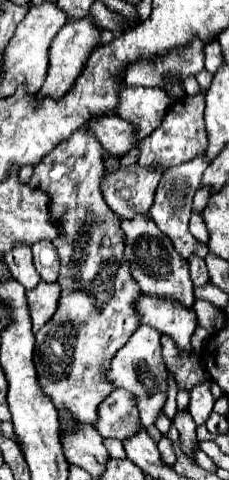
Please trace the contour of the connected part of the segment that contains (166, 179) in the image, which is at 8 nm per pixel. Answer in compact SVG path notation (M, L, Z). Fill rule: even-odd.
M198 156L182 166L174 166L170 170L166 170L162 174L162 180L158 184L158 190L156 190L156 198L154 198L154 206L150 208L148 216L156 222L156 226L172 240L174 248L184 256L188 258L190 254L198 254L198 256L206 256L208 254L208 246L200 244L188 230L188 220L190 220L190 214L192 214L192 198L194 198L194 192L198 190L200 186L200 180L202 180L202 174L206 170L208 162L204 156Z

